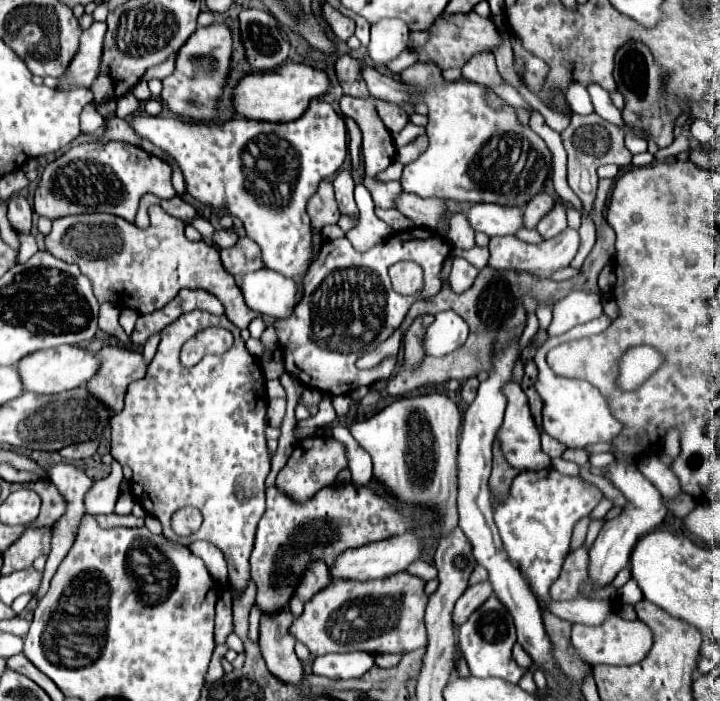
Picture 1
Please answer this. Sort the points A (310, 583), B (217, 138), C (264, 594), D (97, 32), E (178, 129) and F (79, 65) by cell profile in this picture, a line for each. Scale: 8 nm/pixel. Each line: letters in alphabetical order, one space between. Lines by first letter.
A
B E
C
D F

